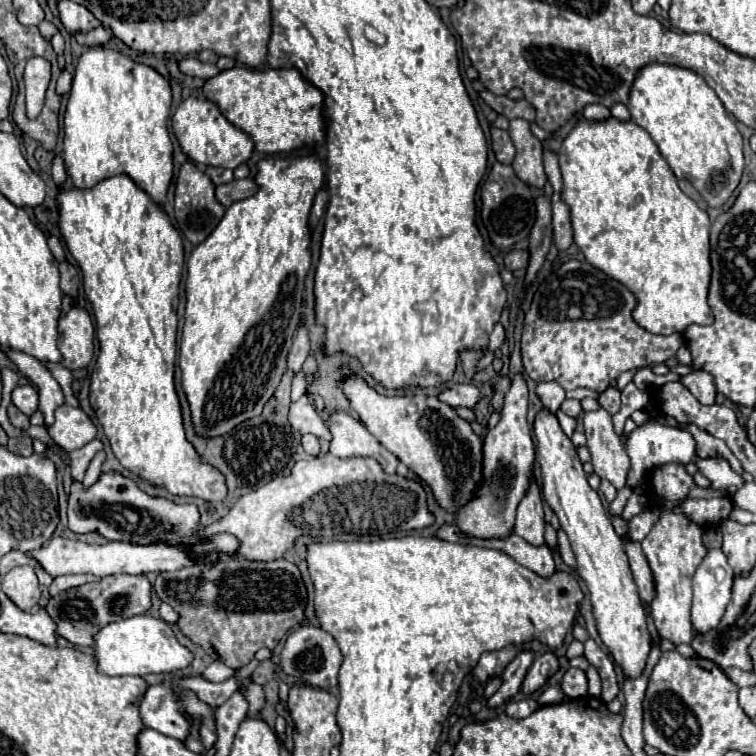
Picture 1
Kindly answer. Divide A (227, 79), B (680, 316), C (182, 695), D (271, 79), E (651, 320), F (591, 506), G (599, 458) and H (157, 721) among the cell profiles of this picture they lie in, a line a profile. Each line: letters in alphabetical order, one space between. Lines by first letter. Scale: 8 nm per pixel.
A D
B E
C H
F
G

